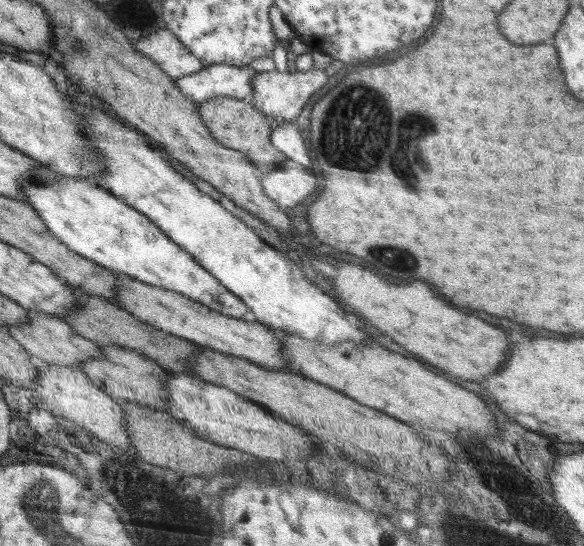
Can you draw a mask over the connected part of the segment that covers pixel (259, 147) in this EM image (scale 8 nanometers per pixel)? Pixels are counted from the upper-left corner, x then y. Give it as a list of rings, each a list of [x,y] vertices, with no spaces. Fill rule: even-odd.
[[[221,96],[207,100],[200,103],[200,118],[204,125],[207,125],[210,135],[216,139],[216,142],[243,152],[262,174],[275,171],[276,166],[286,163],[289,159],[270,143],[274,122],[254,107],[247,98]],[[268,166],[274,166],[274,168],[268,168]]]

